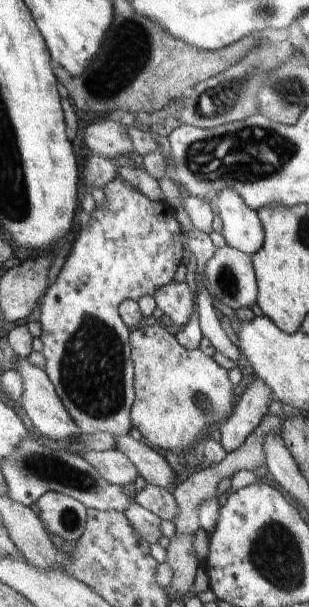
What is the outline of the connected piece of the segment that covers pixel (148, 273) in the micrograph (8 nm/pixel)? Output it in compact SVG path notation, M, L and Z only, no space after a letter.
M115 178L104 188L107 202L89 217L84 232L72 246L72 252L59 277L49 285L42 297L40 324L43 342L42 354L46 359L45 373L51 380L56 394L69 412L71 419L83 434L109 432L126 436L133 429L130 411L135 401L134 363L131 357L129 328L118 312L122 301L137 301L143 295L153 295L158 287L173 282L177 267L183 263L183 249L187 247L197 260L197 280L204 283L203 267L213 257L216 247L209 234L193 228L187 234L175 220L176 212L163 199L152 200L145 194Z

